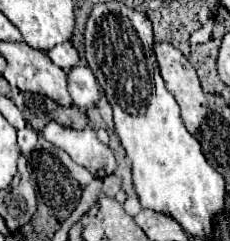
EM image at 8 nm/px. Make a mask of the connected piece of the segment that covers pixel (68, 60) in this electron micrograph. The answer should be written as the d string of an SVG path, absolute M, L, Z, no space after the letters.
M61 43L61 45L55 45L53 49L47 51L47 55L51 57L51 61L61 67L63 71L71 69L71 65L77 65L79 63L79 53L77 49L73 47L73 43Z

